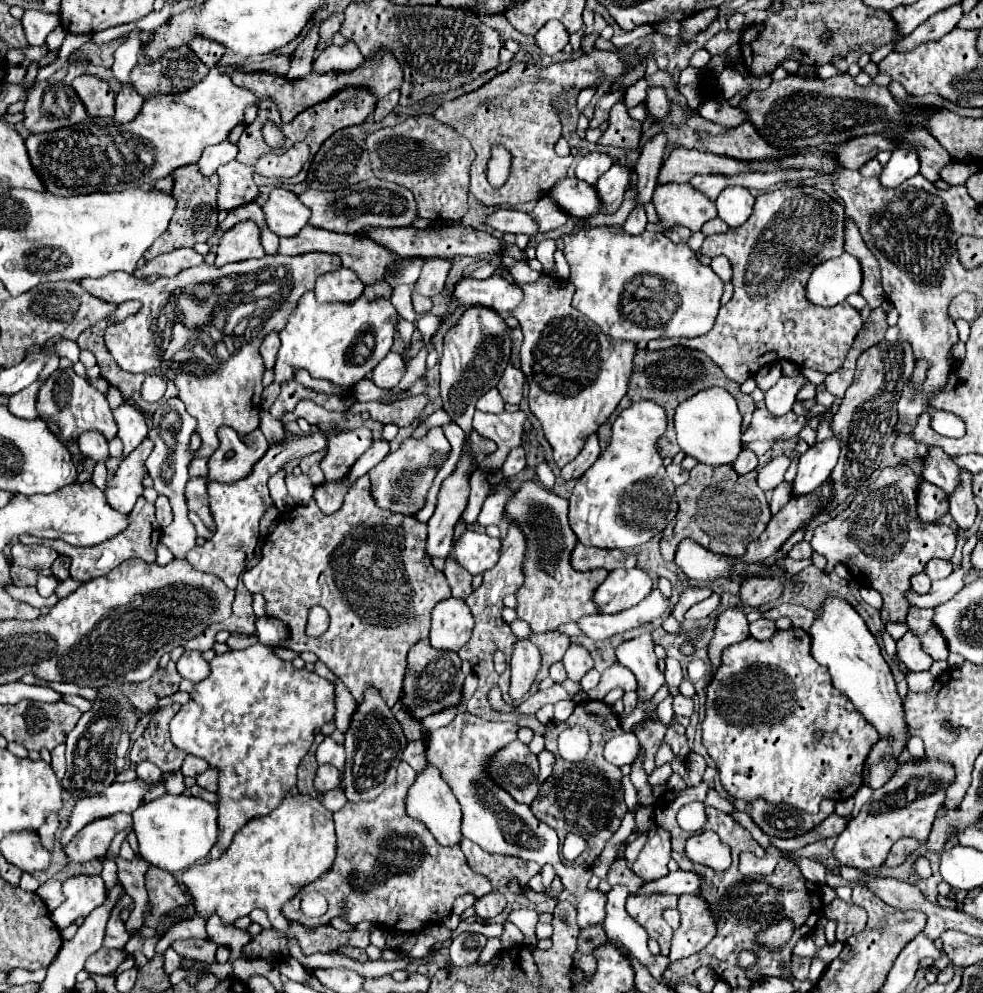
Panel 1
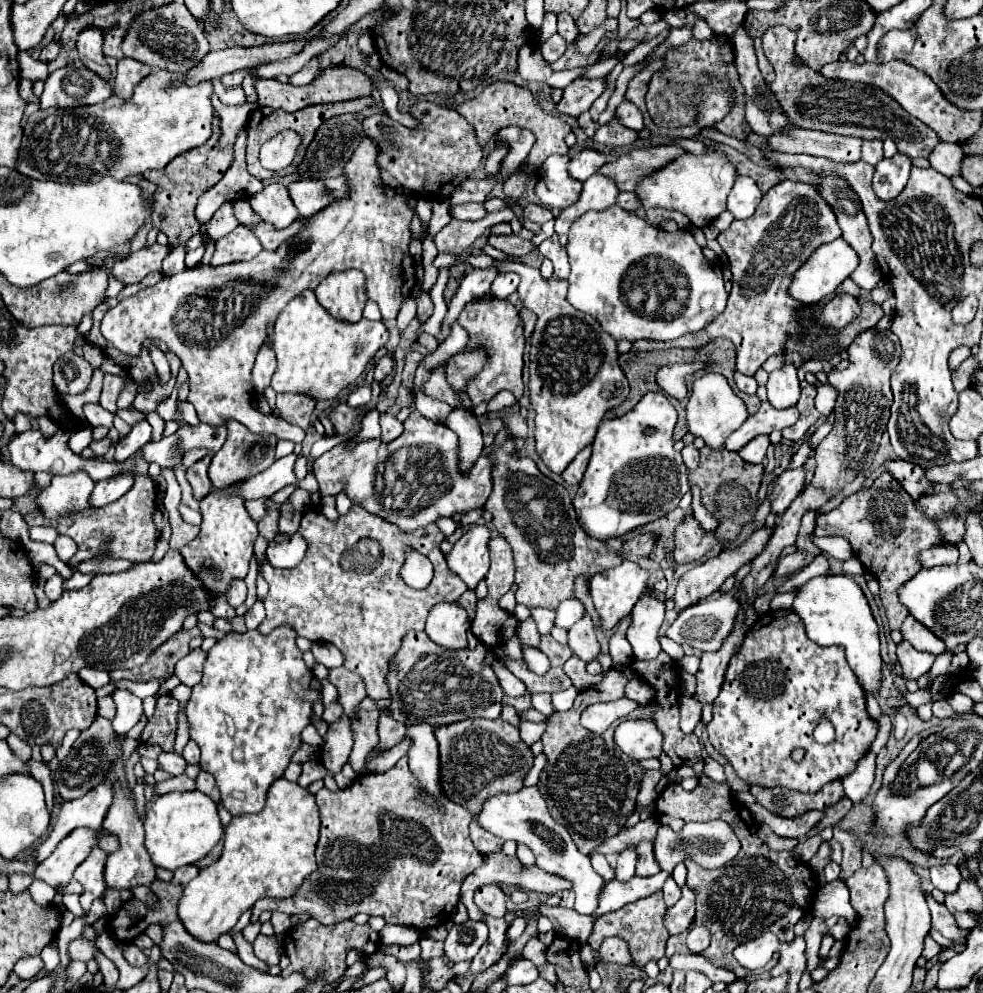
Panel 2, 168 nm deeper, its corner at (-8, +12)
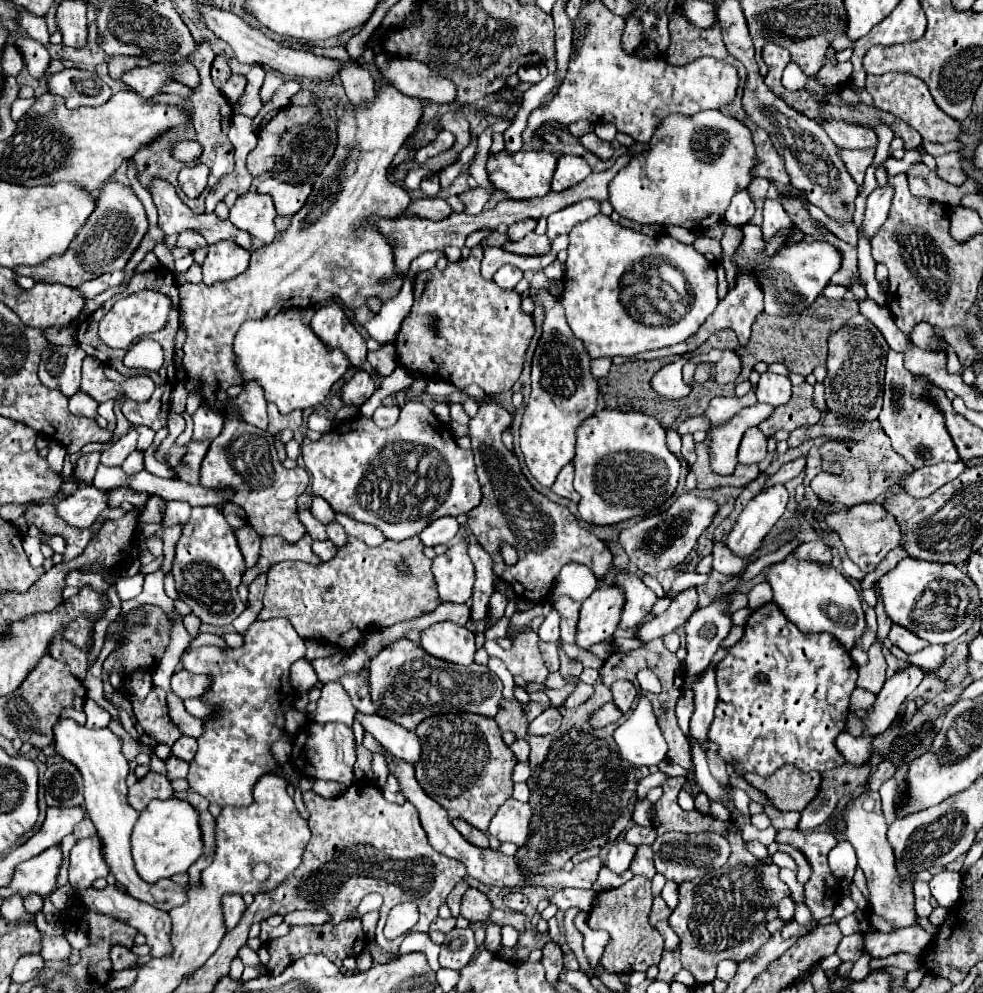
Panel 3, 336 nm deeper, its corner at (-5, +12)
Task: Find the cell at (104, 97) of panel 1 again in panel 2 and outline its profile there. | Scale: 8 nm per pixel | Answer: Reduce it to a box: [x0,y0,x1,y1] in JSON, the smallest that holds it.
[75,27,111,81]

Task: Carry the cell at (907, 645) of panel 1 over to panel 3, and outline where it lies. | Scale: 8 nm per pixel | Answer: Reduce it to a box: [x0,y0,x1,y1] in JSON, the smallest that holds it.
[864,665,924,735]

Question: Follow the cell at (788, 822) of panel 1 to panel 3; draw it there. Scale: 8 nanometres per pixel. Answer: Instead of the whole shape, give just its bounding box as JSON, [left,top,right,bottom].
[744,765,820,811]

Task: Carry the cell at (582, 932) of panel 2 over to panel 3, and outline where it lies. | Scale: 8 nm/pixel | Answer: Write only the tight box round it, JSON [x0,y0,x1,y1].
[490,909,528,931]

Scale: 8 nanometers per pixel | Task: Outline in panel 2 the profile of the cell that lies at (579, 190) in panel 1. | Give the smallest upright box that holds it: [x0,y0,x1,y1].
[535,155,583,207]

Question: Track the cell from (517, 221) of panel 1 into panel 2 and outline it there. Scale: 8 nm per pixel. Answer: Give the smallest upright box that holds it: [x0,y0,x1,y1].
[449,203,487,221]

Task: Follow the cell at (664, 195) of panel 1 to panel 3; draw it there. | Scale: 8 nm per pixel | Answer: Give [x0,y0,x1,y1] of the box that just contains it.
[608,111,754,231]

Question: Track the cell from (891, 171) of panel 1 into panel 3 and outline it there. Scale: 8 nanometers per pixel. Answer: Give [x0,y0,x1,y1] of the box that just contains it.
[864,187,892,237]

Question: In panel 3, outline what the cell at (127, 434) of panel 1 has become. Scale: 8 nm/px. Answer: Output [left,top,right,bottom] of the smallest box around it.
[102,429,138,467]

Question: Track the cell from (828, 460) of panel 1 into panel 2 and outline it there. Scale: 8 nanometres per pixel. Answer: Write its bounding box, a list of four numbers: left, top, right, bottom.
[767,467,805,515]

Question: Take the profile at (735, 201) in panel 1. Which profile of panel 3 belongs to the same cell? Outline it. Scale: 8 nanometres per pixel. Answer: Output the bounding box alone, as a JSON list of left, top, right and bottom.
[724,189,754,225]

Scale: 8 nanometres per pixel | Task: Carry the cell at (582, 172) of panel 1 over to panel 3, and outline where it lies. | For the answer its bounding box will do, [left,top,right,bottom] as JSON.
[552,155,592,191]

